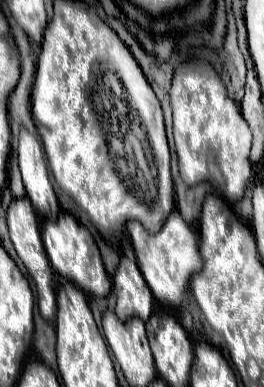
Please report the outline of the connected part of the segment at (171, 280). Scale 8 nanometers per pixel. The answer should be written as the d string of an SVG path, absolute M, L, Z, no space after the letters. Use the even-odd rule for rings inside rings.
M174 209L174 213L166 219L164 227L158 233L148 233L140 221L128 221L128 233L132 239L132 247L136 253L138 267L152 291L152 295L162 305L180 305L182 295L188 289L190 277L202 269L202 259L198 253L198 239L194 231L186 225L182 215Z

